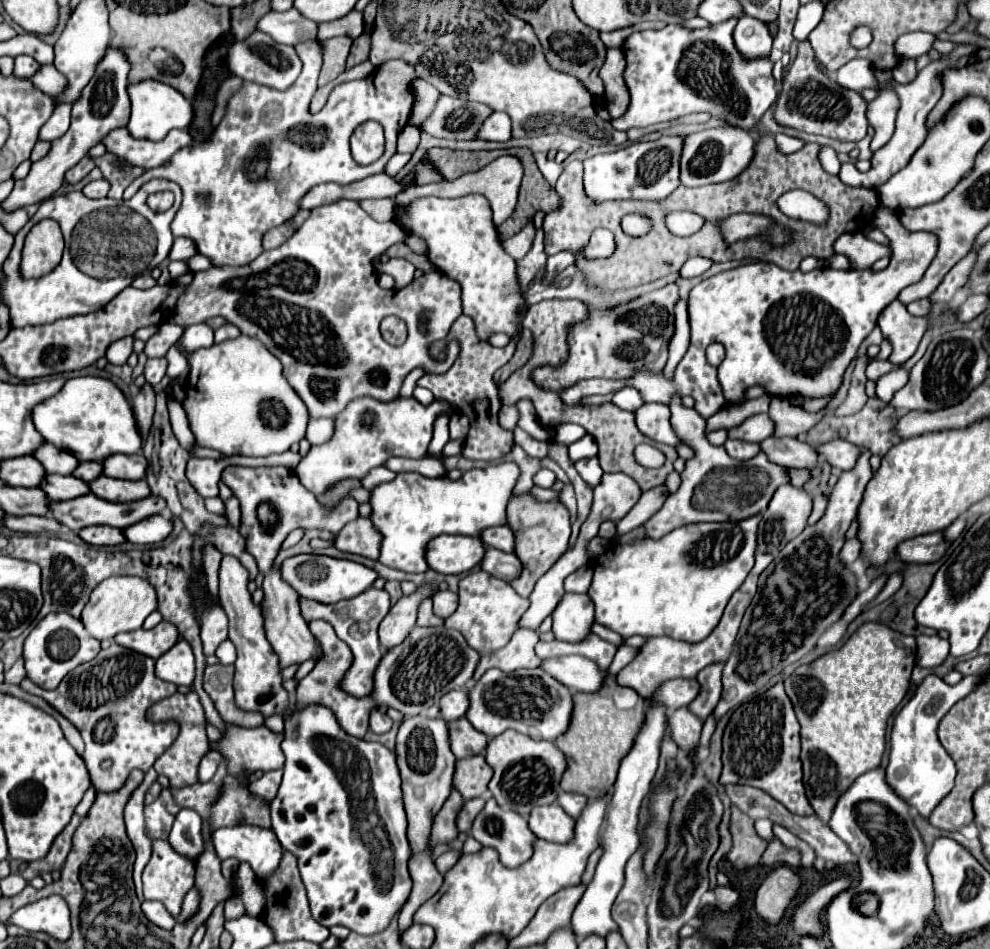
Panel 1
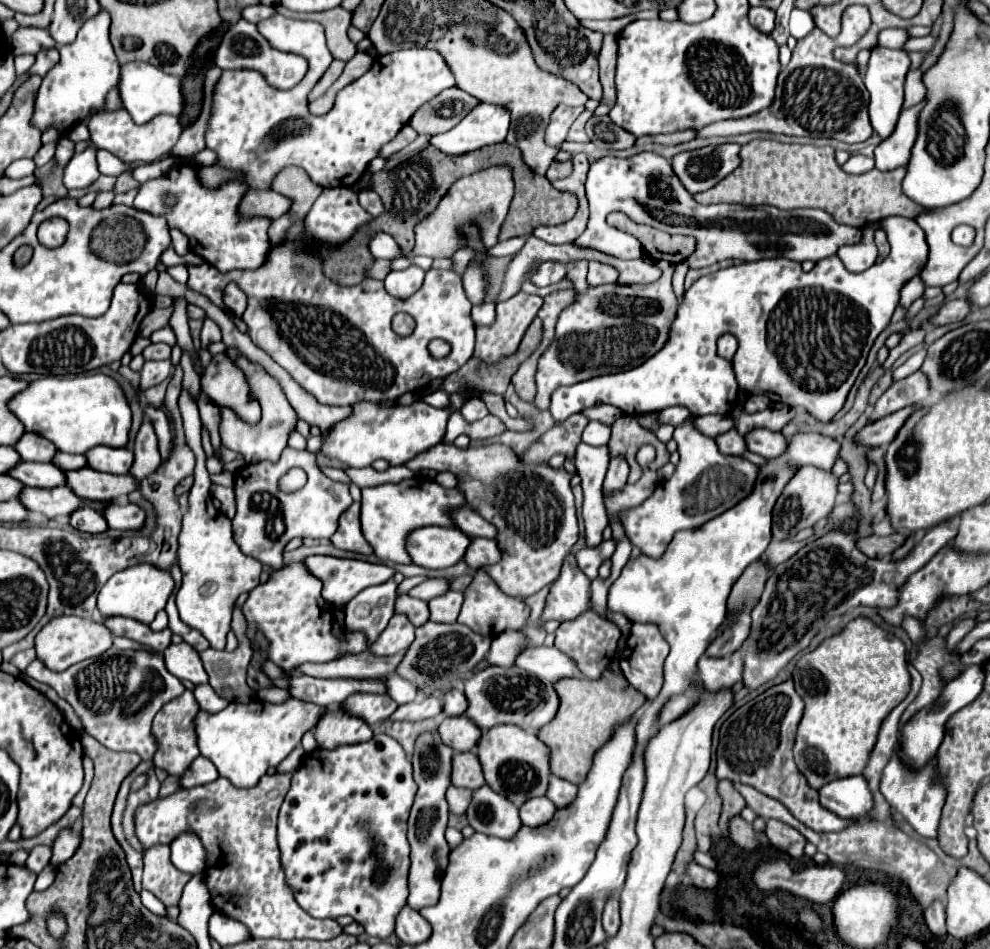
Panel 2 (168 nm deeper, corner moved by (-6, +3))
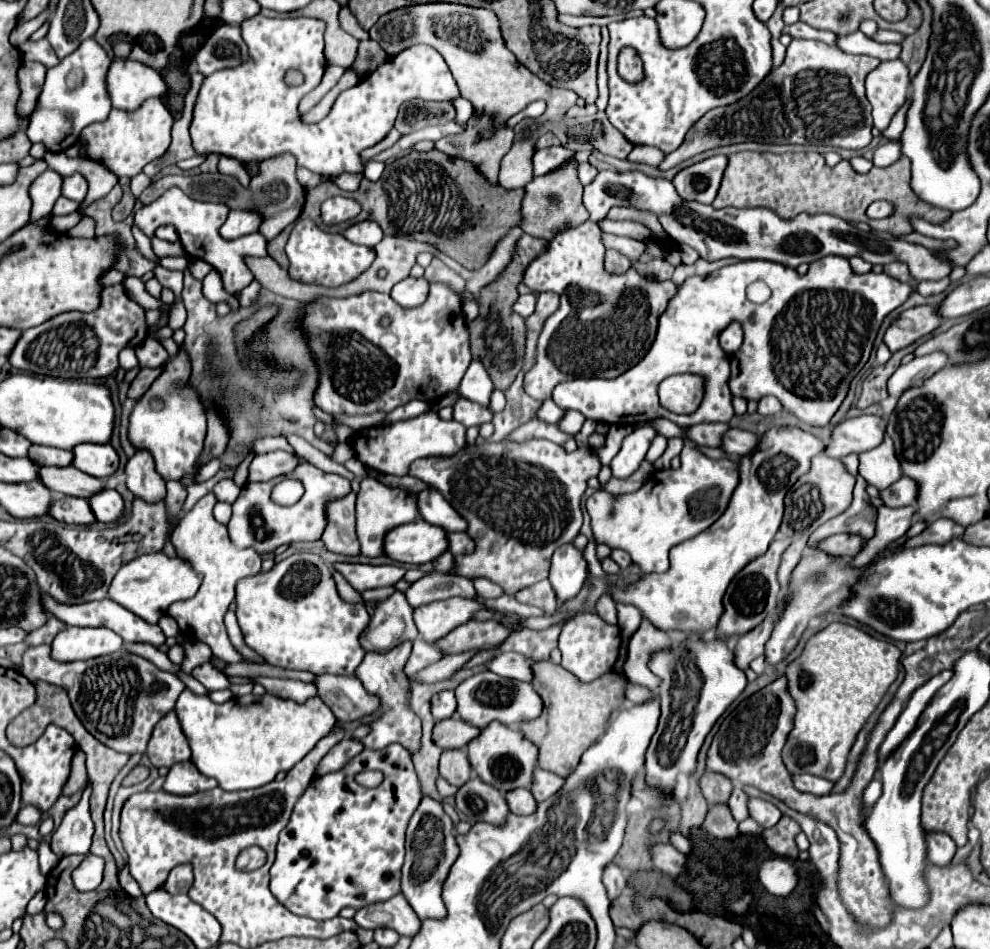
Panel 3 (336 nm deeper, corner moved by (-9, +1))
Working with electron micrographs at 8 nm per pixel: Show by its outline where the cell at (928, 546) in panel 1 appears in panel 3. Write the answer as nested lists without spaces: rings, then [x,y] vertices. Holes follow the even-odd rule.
[[[843,533],[843,535],[831,535],[823,541],[819,541],[815,545],[817,551],[823,551],[823,553],[831,553],[831,555],[841,555],[841,557],[853,557],[857,555],[861,549],[863,549],[865,541],[857,535],[849,535],[849,533]]]

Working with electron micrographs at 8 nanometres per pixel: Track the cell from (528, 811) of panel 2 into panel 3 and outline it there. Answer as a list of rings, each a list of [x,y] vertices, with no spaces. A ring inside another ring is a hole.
[[[513,789],[511,793],[505,793],[505,797],[507,797],[509,811],[515,815],[529,815],[537,807],[529,789]]]

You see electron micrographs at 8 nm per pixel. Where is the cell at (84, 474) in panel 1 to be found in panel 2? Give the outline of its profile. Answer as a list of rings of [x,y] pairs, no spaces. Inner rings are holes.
[[[58,453],[54,457],[54,465],[58,465],[62,471],[74,471],[80,467],[88,467],[86,455],[68,455],[68,453]]]

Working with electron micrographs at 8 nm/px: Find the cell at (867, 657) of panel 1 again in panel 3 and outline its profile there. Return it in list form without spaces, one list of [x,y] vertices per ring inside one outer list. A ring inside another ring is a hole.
[[[831,623],[825,629],[817,631],[805,643],[801,655],[795,661],[791,661],[785,669],[789,693],[797,705],[793,731],[789,733],[787,743],[783,747],[783,763],[791,773],[811,773],[829,781],[837,781],[843,775],[855,735],[865,725],[867,717],[875,711],[889,685],[897,679],[899,657],[901,651],[893,643],[875,639],[865,631],[847,623]]]

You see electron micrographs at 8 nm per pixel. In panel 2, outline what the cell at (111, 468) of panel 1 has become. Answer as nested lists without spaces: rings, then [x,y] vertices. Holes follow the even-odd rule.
[[[94,447],[86,453],[88,457],[88,467],[104,473],[114,473],[114,475],[126,475],[130,473],[132,467],[132,449],[122,447]]]

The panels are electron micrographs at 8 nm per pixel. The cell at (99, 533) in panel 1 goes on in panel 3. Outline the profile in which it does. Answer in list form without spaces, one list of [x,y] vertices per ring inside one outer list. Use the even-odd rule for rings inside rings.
[[[61,497],[51,503],[49,515],[57,521],[63,523],[79,523],[79,525],[89,525],[95,521],[95,515],[91,513],[91,507],[87,499],[77,499],[77,497]]]

